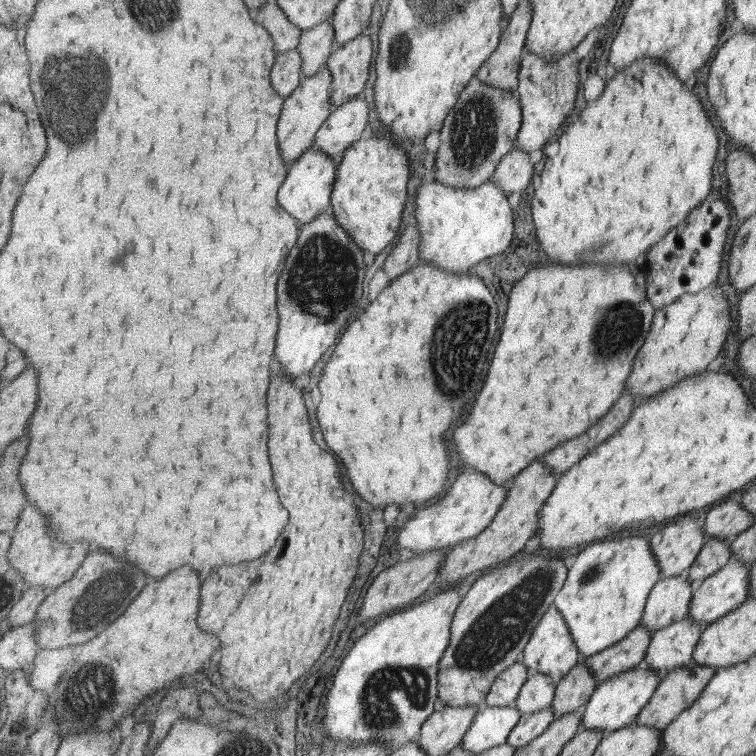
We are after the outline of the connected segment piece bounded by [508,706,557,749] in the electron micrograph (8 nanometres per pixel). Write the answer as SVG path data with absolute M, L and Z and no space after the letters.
M553 706L531 715L523 715L518 726L510 734L509 745L517 749L523 749L523 747L541 737L555 720L557 719Z

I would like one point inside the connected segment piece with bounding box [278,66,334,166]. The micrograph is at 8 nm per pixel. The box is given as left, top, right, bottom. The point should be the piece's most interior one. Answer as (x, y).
(305, 111)

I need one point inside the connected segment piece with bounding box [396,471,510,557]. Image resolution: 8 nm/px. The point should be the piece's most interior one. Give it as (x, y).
(470, 507)

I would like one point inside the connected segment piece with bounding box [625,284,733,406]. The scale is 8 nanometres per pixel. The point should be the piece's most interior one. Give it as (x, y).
(685, 337)

